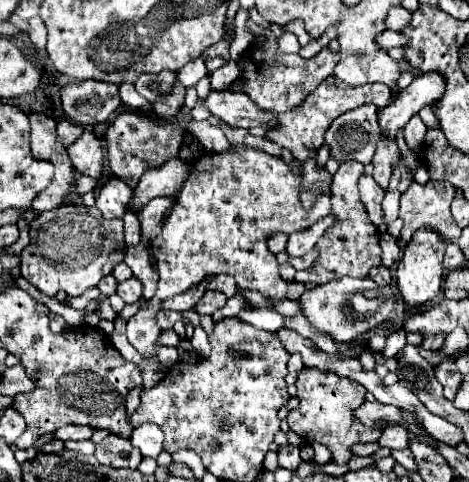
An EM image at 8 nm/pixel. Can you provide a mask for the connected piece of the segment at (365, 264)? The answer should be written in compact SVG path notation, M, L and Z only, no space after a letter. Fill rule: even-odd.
M343 162L339 170L335 172L333 184L331 184L331 204L333 204L333 214L337 216L337 222L323 238L319 238L319 242L315 244L315 248L319 250L319 258L309 270L297 274L295 278L297 282L323 284L323 282L343 278L343 276L365 278L373 266L381 264L379 232L369 222L365 206L359 200L357 180L361 178L361 174L363 174L363 166L359 166L359 162Z

